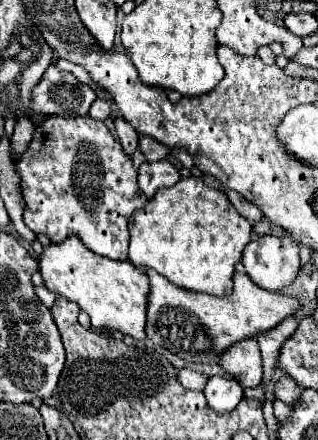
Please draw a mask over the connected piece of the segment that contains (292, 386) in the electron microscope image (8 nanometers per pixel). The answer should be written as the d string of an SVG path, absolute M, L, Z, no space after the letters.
M281 376L277 382L275 382L275 396L287 404L293 404L299 396L301 396L301 388L289 378L289 376Z

